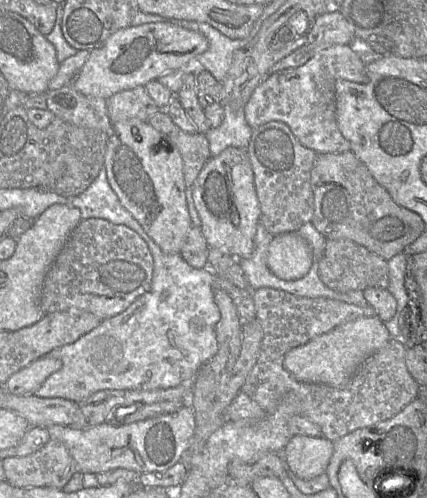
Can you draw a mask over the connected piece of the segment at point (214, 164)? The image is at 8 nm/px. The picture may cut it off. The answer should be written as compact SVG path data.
M228 147L219 155L210 157L191 191L200 218L199 228L208 247L227 251L235 258L251 257L256 227L260 222L260 205L246 149Z

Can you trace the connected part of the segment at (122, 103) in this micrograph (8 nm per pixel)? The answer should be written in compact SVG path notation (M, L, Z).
M144 86L112 95L106 100L106 108L112 124L131 118L148 121L152 115L161 110L148 95Z

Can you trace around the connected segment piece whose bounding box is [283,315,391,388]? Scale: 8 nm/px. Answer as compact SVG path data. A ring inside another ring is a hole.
M377 315L363 316L292 348L285 354L283 364L285 369L301 382L340 388L348 384L362 363L383 347L390 338L384 322Z

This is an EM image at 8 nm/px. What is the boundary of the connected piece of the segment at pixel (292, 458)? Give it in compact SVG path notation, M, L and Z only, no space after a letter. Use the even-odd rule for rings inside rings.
M293 435L282 451L287 471L303 480L323 473L333 453L333 442L324 436Z

